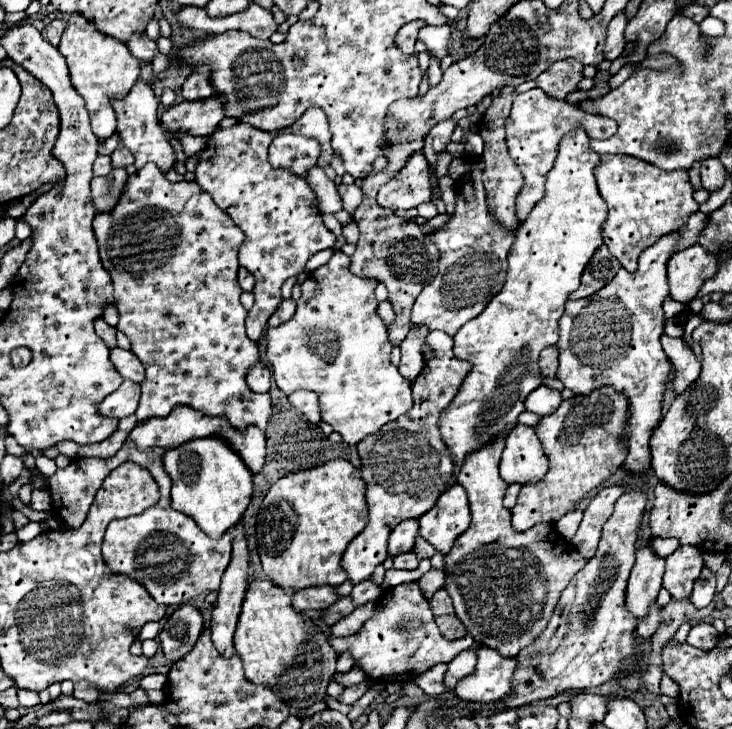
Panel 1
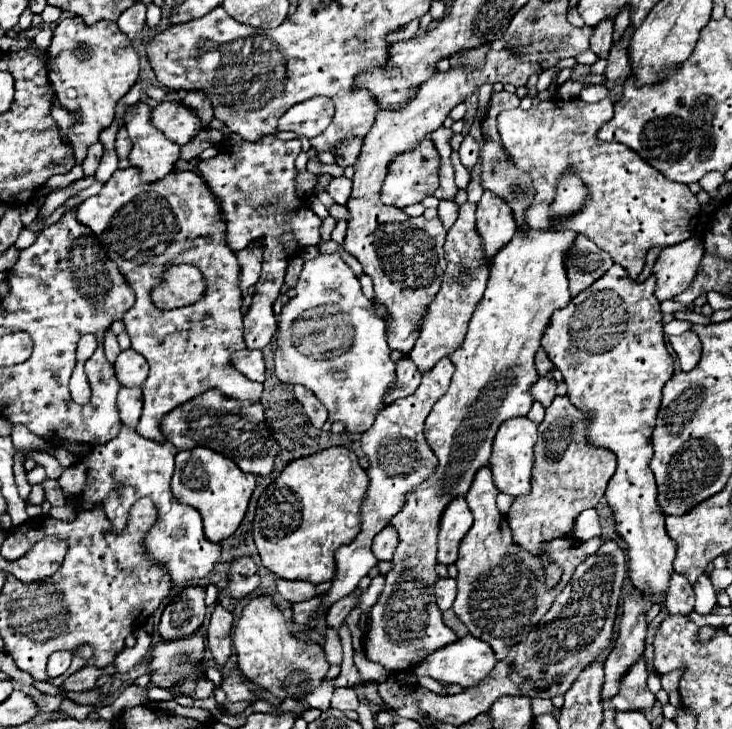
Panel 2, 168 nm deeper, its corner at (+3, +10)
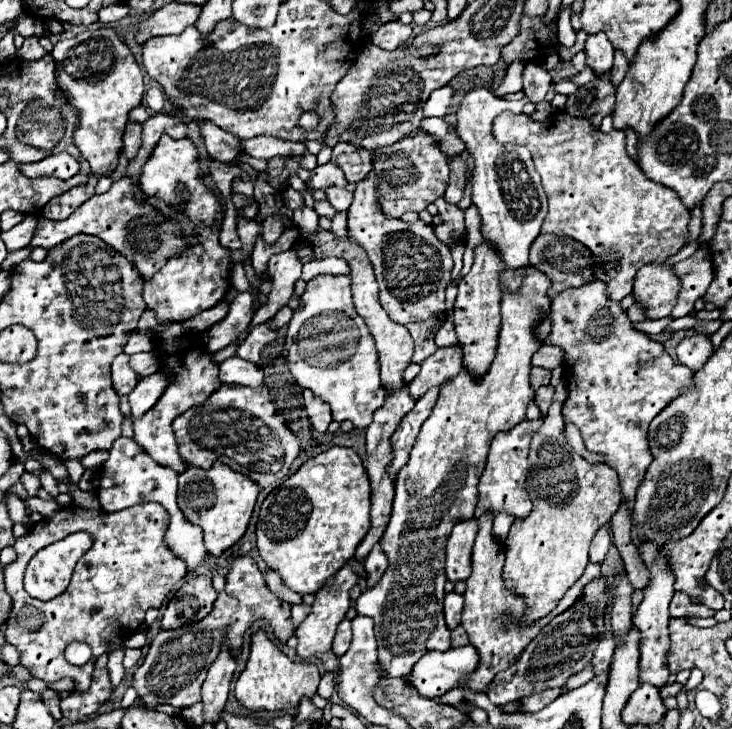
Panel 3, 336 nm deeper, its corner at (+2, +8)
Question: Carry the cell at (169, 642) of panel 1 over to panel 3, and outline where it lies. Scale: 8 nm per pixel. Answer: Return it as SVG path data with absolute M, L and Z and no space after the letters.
M198 576L182 584L182 588L166 606L162 616L162 630L176 630L200 622L210 614L216 596L218 594L212 588L210 576Z

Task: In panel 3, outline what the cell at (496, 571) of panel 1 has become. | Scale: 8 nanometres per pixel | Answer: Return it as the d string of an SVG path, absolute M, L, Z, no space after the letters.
M488 510L484 516L478 518L478 536L474 542L474 550L472 550L472 574L466 580L466 592L464 592L464 610L462 610L462 626L468 632L470 644L476 646L478 654L480 654L480 664L476 668L476 672L462 682L462 686L468 686L476 692L486 692L486 686L490 684L490 680L506 670L522 652L522 648L526 648L526 644L560 612L564 612L566 608L570 608L570 604L574 604L574 598L578 598L582 594L582 588L586 582L590 582L592 578L596 578L600 574L600 564L588 562L584 574L574 582L574 588L570 588L564 598L558 602L558 606L546 616L536 620L534 624L526 624L524 622L524 612L526 612L526 598L524 596L516 596L506 588L506 582L502 578L502 564L504 564L504 544L500 540L494 538L492 534L492 512Z

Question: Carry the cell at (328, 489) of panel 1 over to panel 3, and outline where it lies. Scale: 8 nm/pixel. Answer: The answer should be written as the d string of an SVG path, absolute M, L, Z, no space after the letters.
M332 446L330 450L326 450L326 452L322 452L322 454L318 454L318 456L314 456L314 458L310 458L308 462L304 462L282 486L278 486L278 488L274 488L266 498L264 498L264 502L262 502L262 508L260 508L260 516L258 516L258 524L256 524L256 538L258 538L258 550L260 550L260 556L262 556L262 560L268 564L268 568L270 570L274 570L274 572L278 572L280 574L280 578L284 580L284 584L286 586L290 586L294 592L300 592L300 594L308 594L308 592L318 592L324 584L326 584L326 580L330 578L330 576L334 576L352 556L354 556L354 552L356 552L356 546L362 542L362 538L366 536L366 532L368 532L368 528L370 528L370 494L372 494L372 490L370 490L370 480L368 480L368 476L366 476L366 468L362 466L362 460L360 460L360 456L352 450L352 448L342 448L342 446Z

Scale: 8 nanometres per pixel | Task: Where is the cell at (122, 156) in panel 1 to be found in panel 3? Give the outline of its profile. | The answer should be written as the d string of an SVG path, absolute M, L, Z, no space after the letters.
M128 122L126 130L124 130L124 138L122 138L124 146L122 146L122 156L126 156L128 160L132 160L142 144L142 126L136 122Z

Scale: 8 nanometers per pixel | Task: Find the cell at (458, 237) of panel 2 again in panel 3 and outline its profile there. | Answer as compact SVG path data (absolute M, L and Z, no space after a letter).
M454 344L438 348L420 364L420 374L410 382L410 394L414 398L422 396L428 388L440 386L450 376L456 376L458 368L462 368L462 346Z

